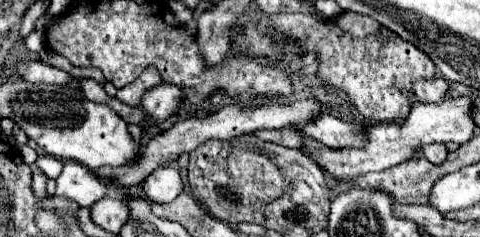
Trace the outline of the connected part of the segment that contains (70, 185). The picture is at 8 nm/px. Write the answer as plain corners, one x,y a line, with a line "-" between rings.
66,162
62,174
56,180
56,194
76,200
80,206
92,206
96,200
108,194
106,184
78,162

